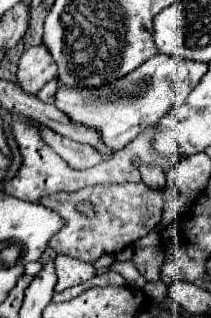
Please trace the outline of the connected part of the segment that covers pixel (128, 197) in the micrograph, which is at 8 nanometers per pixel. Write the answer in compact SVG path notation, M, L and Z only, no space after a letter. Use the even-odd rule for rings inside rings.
M120 183L120 185L96 185L90 189L82 189L76 193L54 193L46 199L40 199L42 205L54 209L62 215L66 225L50 239L50 247L58 255L68 255L80 261L94 263L102 255L118 255L124 247L130 247L140 237L148 235L152 229L160 225L164 195L162 191L150 189L144 183ZM78 201L92 201L96 207L96 215L84 217L76 211Z

